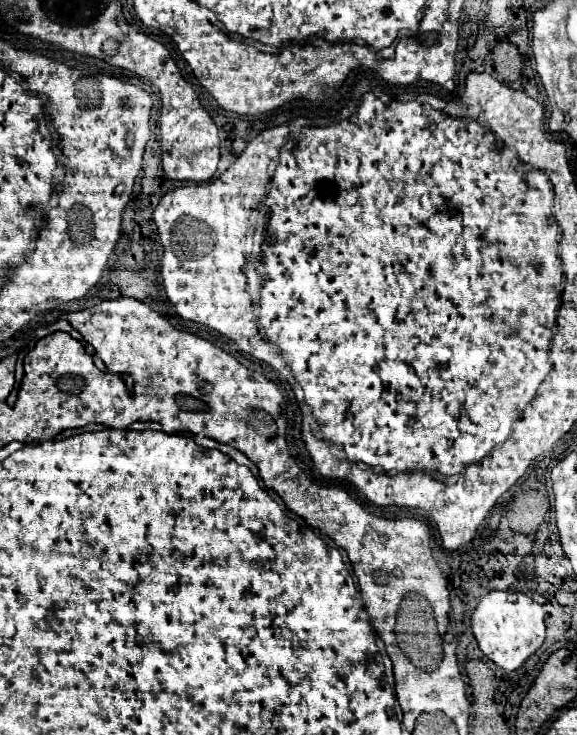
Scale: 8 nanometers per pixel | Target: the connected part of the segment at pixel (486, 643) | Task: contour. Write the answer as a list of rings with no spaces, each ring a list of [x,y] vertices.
[[[489,591],[471,613],[471,631],[479,643],[479,649],[495,665],[507,671],[515,671],[525,659],[539,649],[545,639],[543,607],[519,591]]]

